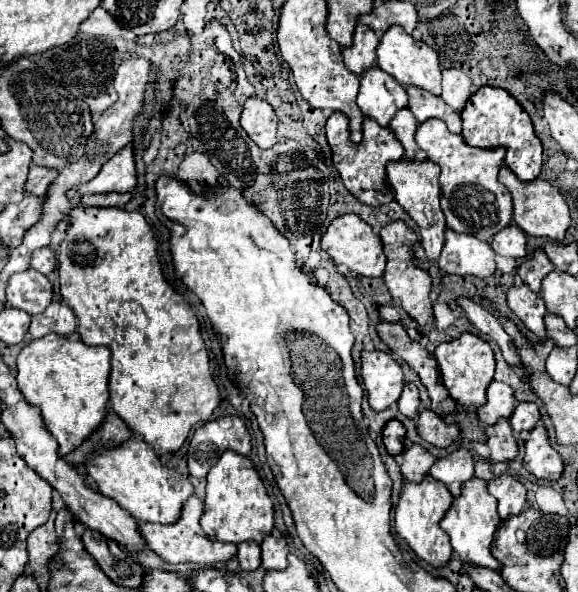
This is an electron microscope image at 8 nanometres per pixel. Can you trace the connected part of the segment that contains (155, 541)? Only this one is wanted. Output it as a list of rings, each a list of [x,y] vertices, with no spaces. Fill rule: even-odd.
[[[192,496],[186,502],[186,508],[182,512],[182,520],[178,520],[178,524],[140,524],[140,532],[142,536],[146,536],[148,548],[154,550],[158,556],[162,556],[166,562],[170,564],[180,564],[180,562],[194,562],[194,564],[202,564],[202,566],[214,566],[218,562],[228,562],[236,556],[238,548],[236,544],[228,544],[228,542],[218,542],[218,540],[210,540],[200,526],[200,518],[202,518],[202,510],[204,506],[200,504],[200,500],[196,496]]]

